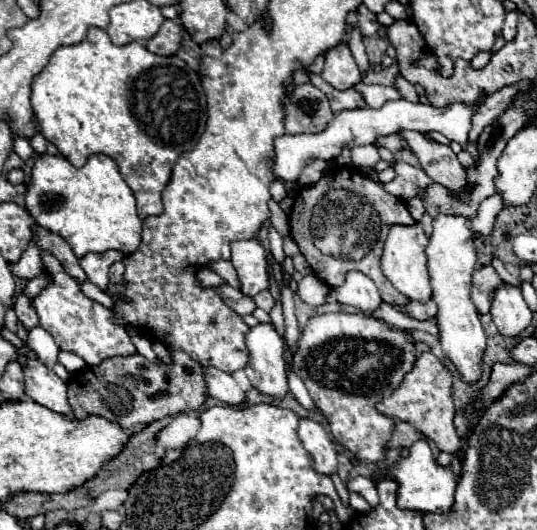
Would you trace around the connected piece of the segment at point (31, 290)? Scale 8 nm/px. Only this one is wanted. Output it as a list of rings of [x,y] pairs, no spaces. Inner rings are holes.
[[[40,274],[38,278],[34,278],[34,280],[28,280],[28,282],[26,282],[26,286],[24,286],[24,294],[32,300],[34,296],[38,296],[38,294],[40,294],[40,290],[42,290],[46,284],[48,284],[46,274]]]

